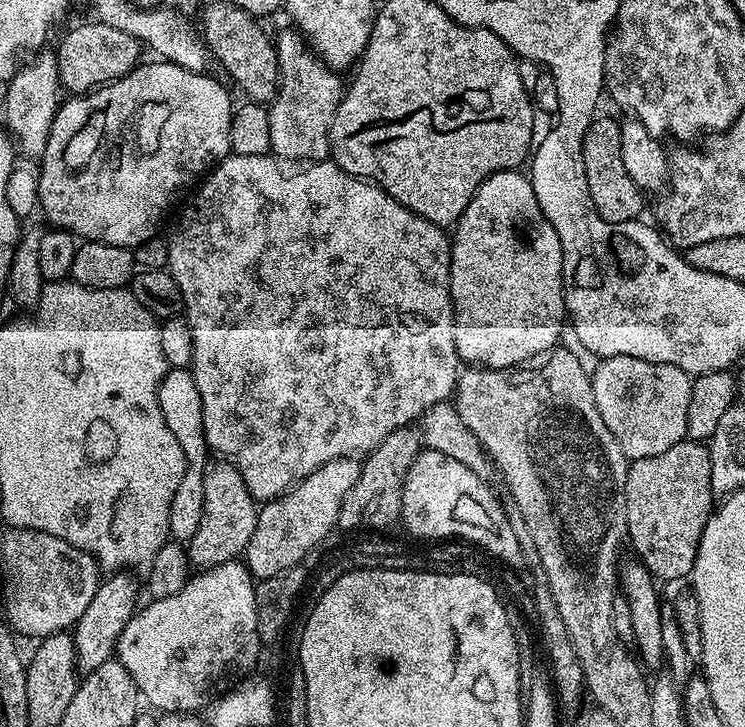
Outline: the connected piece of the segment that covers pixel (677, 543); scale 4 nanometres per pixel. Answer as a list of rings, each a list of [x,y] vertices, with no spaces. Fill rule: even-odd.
[[[685,438],[670,446],[670,450],[654,454],[654,458],[638,458],[629,463],[626,474],[627,539],[630,544],[632,540],[632,548],[636,551],[635,559],[645,564],[657,581],[691,577],[700,539],[713,511],[714,497],[710,486],[710,454],[707,443]]]

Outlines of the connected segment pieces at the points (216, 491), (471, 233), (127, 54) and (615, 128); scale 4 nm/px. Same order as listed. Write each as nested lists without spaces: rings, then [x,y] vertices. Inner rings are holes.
[[[216,458],[206,464],[204,485],[206,502],[202,522],[198,522],[198,530],[186,544],[189,561],[200,570],[235,560],[247,549],[254,534],[258,511],[258,502],[250,494],[242,474],[236,469],[235,463],[227,458]]]
[[[513,170],[510,172],[495,172],[490,178],[486,178],[482,182],[482,186],[478,186],[478,190],[474,194],[474,198],[470,198],[470,202],[466,206],[466,210],[460,215],[459,220],[454,225],[454,231],[450,236],[450,243],[452,245],[452,261],[450,262],[450,294],[452,295],[452,317],[456,325],[454,326],[454,346],[456,353],[460,355],[461,361],[468,366],[479,366],[482,368],[507,368],[509,370],[524,366],[533,358],[543,357],[545,354],[553,351],[561,343],[561,332],[566,327],[566,313],[564,311],[564,255],[562,254],[562,242],[558,242],[558,230],[554,230],[554,226],[550,226],[550,222],[542,214],[542,210],[538,206],[538,198],[534,198],[534,190],[532,189],[531,179],[527,175],[523,176],[523,171]],[[516,228],[528,228],[524,233],[520,233]]]
[[[99,22],[80,24],[72,28],[64,36],[60,48],[55,49],[56,65],[63,91],[68,94],[93,92],[95,88],[103,88],[120,80],[127,72],[141,63],[142,45],[130,34],[122,34],[122,30],[114,30],[114,26],[106,26]]]
[[[597,115],[592,121],[590,130],[586,130],[584,141],[582,142],[582,162],[586,166],[586,182],[590,185],[590,198],[594,198],[594,206],[598,214],[607,224],[626,224],[641,219],[640,211],[644,208],[645,193],[636,185],[634,178],[630,178],[626,166],[622,163],[622,136],[620,134],[621,121],[615,120],[612,116]]]

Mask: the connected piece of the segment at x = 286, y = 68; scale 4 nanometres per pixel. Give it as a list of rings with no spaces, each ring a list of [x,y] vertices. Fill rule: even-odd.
[[[295,30],[284,32],[274,40],[276,58],[280,67],[280,85],[268,108],[270,118],[270,146],[271,155],[281,161],[300,160],[299,162],[319,162],[329,159],[328,135],[330,126],[334,122],[334,114],[338,110],[341,98],[346,91],[345,81],[340,81],[341,73],[333,70],[320,61],[319,56],[308,47],[308,41]]]

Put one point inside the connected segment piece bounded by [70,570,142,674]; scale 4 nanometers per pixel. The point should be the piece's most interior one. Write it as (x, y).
(95, 635)

